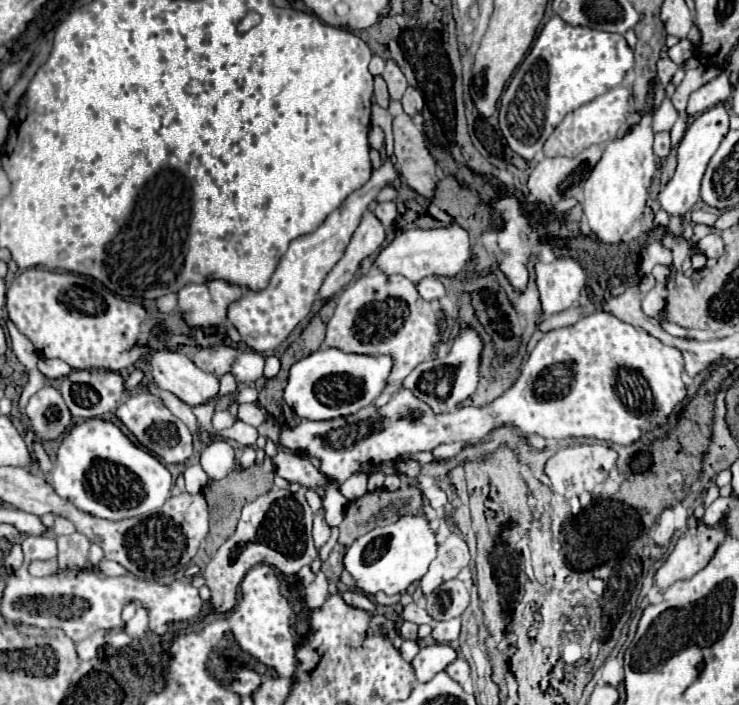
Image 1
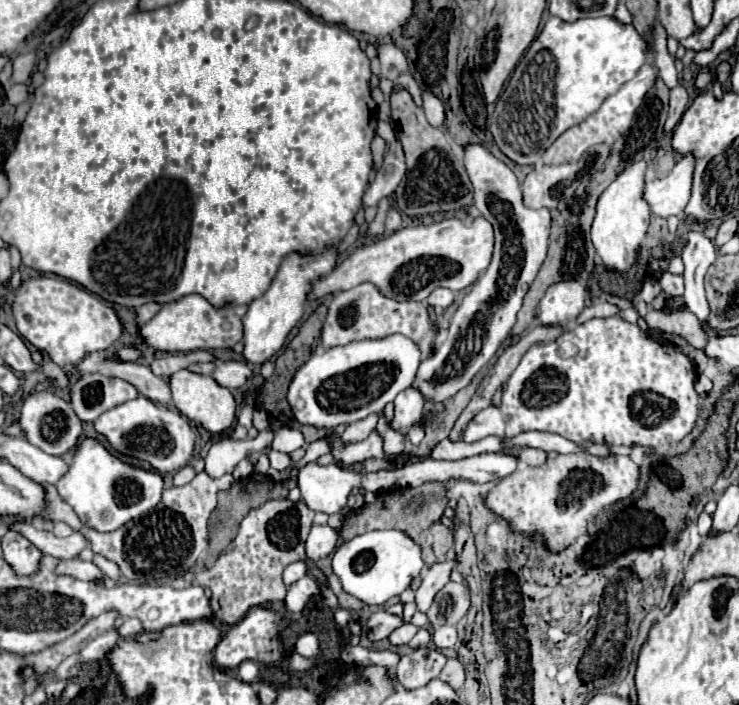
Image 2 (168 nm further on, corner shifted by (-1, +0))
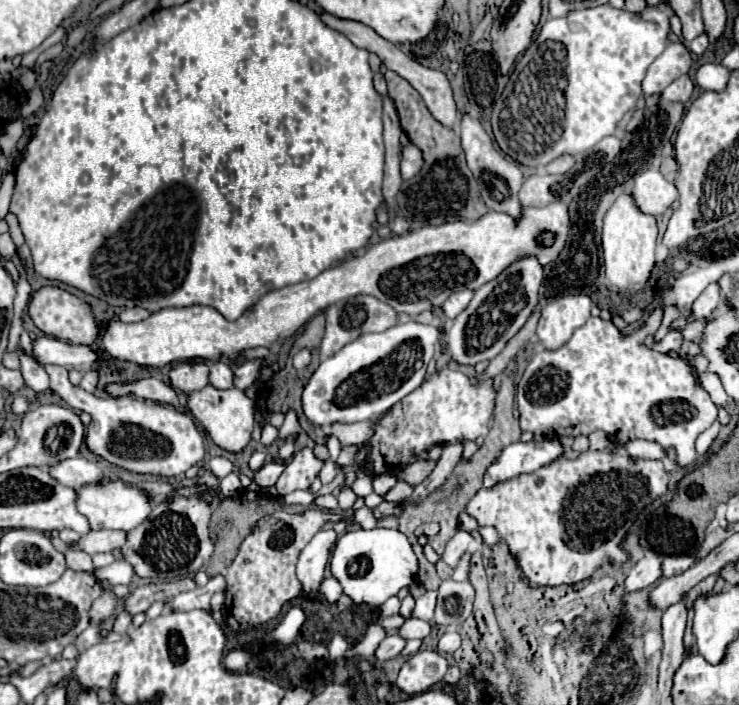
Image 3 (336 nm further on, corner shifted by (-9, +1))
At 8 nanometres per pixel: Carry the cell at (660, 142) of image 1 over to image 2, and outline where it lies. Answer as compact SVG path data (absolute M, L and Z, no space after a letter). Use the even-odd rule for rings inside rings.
M678 83L672 91L670 91L670 115L668 115L668 121L664 125L664 133L672 133L674 127L680 123L684 111L688 107L688 93L686 89Z

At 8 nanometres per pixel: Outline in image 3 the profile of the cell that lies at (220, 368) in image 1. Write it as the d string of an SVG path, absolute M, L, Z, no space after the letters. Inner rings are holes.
M180 362L168 372L168 378L174 388L188 394L208 384L208 366L204 362Z

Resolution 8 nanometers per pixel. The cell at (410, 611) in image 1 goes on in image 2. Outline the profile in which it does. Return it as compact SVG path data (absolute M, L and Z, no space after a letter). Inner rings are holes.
M378 609L366 623L366 627L370 629L370 639L372 641L380 641L384 637L388 637L394 629L398 629L400 625L404 625L404 619L402 615L394 615L394 613L388 613L384 609Z

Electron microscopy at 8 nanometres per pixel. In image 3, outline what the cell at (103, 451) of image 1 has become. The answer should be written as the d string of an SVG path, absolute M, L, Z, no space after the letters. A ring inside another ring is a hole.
M108 482L104 486L88 486L78 492L78 510L90 520L92 530L132 530L140 526L150 514L152 506L140 488L126 486L124 482Z

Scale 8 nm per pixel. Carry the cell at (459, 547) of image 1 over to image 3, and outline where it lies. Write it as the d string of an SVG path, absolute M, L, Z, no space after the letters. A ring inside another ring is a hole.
M432 590L432 592L426 592L424 596L420 596L416 600L416 608L414 608L412 616L430 622L434 618L434 606L436 606L436 592Z

